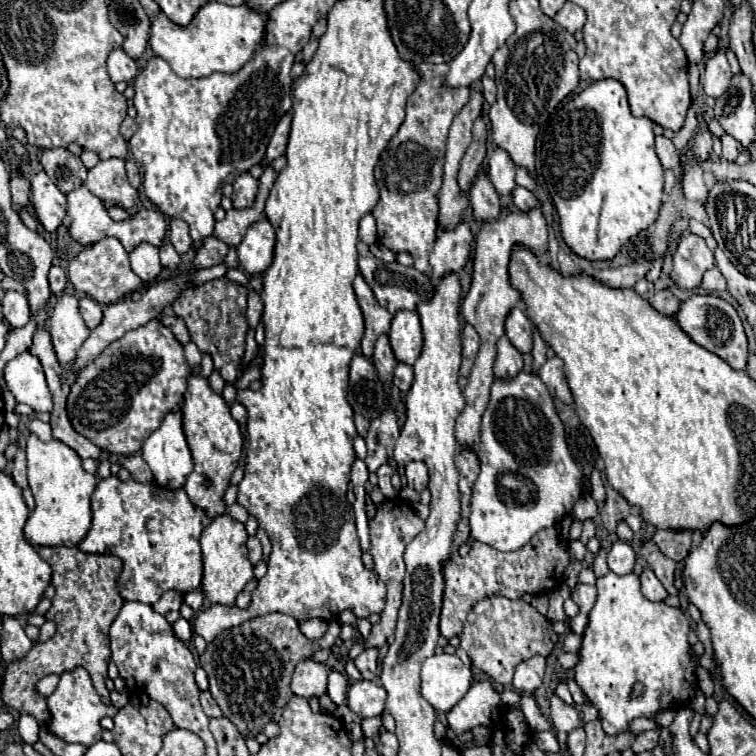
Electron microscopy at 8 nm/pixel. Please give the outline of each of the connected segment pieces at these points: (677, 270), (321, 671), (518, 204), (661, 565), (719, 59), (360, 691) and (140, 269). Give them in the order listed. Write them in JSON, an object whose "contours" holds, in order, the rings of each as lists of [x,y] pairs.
{"contours":[[[[685,234],[679,240],[679,248],[673,256],[671,280],[677,288],[693,290],[699,288],[701,278],[715,266],[715,254],[709,250],[705,240],[697,234]]],[[[311,658],[299,662],[291,678],[293,694],[305,700],[321,698],[327,692],[327,674],[329,670],[325,668],[325,664],[317,664]]],[[[517,186],[517,188],[513,190],[513,206],[515,206],[517,210],[521,210],[521,212],[529,212],[535,204],[537,204],[537,198],[535,198],[535,194],[529,192],[527,188]]],[[[649,540],[649,542],[645,542],[645,544],[639,548],[639,556],[643,556],[643,558],[649,562],[651,570],[657,574],[657,578],[661,580],[661,584],[665,586],[665,590],[667,590],[669,594],[677,596],[677,594],[679,594],[679,590],[677,590],[677,588],[675,588],[675,584],[673,584],[675,562],[673,562],[673,560],[669,560],[669,558],[665,558],[665,556],[657,550],[657,546],[655,546],[651,540]]],[[[719,50],[713,58],[707,60],[705,64],[705,74],[703,74],[703,90],[707,96],[719,98],[727,88],[731,86],[731,68],[725,58],[725,54]]],[[[357,680],[349,686],[347,706],[361,718],[381,716],[381,712],[385,708],[385,696],[387,696],[387,692],[379,684],[367,682],[367,680]]],[[[139,244],[139,248],[133,248],[129,252],[131,270],[145,282],[151,284],[161,274],[161,262],[159,262],[159,250],[151,244]]]]}

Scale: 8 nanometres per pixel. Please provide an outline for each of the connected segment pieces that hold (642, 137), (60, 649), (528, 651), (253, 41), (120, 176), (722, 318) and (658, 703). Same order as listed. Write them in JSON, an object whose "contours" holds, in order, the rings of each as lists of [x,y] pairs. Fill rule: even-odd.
{"contours":[[[[617,80],[593,82],[579,96],[557,108],[541,138],[541,174],[555,210],[559,210],[559,228],[565,244],[585,260],[611,260],[629,238],[657,220],[663,194],[663,166],[655,154],[653,122],[631,114],[627,92]]],[[[43,546],[39,548],[39,556],[53,568],[51,584],[55,586],[55,598],[51,600],[51,608],[45,614],[47,620],[57,624],[57,632],[47,642],[35,642],[29,650],[27,658],[13,662],[5,668],[3,684],[1,684],[1,700],[15,708],[17,712],[27,712],[37,718],[39,724],[49,722],[49,712],[45,698],[35,692],[35,682],[47,674],[65,672],[65,664],[77,664],[85,668],[91,676],[97,694],[103,704],[109,702],[109,690],[105,688],[107,664],[111,660],[109,650],[109,628],[123,606],[123,600],[117,592],[115,578],[121,572],[121,560],[111,554],[87,554],[77,546]]],[[[489,596],[487,600],[475,604],[459,638],[461,648],[471,658],[473,666],[485,672],[499,686],[511,684],[515,666],[519,662],[529,660],[535,654],[549,656],[559,642],[553,624],[531,604],[527,604],[525,600],[509,600],[505,596]]],[[[207,2],[195,14],[189,26],[179,26],[161,12],[151,24],[149,44],[153,52],[167,60],[181,78],[201,78],[213,72],[235,74],[259,48],[263,48],[267,16],[267,12],[253,10],[247,4],[227,6],[219,2]]],[[[107,158],[89,170],[85,186],[105,204],[105,208],[119,206],[129,210],[137,200],[138,191],[129,184],[125,174],[125,160]]],[[[705,294],[705,296],[691,296],[685,302],[681,302],[679,312],[673,316],[675,322],[683,328],[683,332],[699,346],[707,348],[709,352],[723,358],[731,368],[745,370],[747,364],[747,336],[741,326],[737,310],[727,304],[725,300]]],[[[609,572],[597,578],[597,602],[589,612],[589,622],[583,632],[583,642],[579,650],[579,662],[575,664],[575,682],[587,696],[587,700],[597,708],[603,732],[607,736],[619,736],[629,732],[631,720],[639,716],[655,716],[661,710],[669,710],[675,704],[675,710],[681,710],[697,694],[697,662],[693,660],[693,646],[689,644],[689,618],[679,610],[663,602],[651,602],[641,594],[639,576],[629,572],[619,576]],[[641,682],[645,686],[639,698],[633,698],[633,686]]]]}

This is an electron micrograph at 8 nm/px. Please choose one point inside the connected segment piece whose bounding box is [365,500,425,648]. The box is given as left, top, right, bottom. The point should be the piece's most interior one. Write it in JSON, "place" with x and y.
{"place":[395,524]}

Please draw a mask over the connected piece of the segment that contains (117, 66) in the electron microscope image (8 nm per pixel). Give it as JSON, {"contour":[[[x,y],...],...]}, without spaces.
{"contour":[[[113,50],[107,58],[109,76],[113,82],[133,82],[137,76],[137,64],[123,50]]]}

